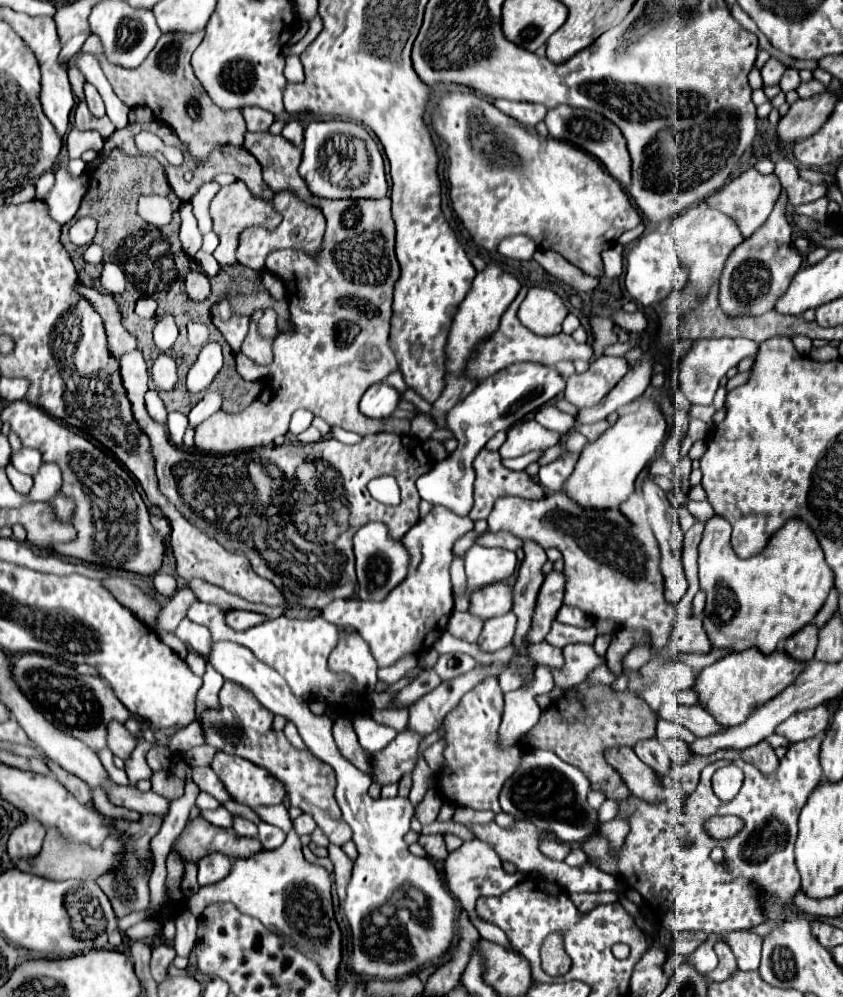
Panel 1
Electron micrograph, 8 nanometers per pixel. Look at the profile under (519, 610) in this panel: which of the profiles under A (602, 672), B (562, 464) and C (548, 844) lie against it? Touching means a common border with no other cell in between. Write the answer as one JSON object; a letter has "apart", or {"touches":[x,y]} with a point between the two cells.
{"A":"apart","B":"apart","C":"apart"}

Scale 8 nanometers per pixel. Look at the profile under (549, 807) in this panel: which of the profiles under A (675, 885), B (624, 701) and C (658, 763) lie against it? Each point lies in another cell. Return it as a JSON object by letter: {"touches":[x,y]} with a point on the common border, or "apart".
{"A":{"touches":[588,836]},"B":{"touches":[566,762]},"C":"apart"}

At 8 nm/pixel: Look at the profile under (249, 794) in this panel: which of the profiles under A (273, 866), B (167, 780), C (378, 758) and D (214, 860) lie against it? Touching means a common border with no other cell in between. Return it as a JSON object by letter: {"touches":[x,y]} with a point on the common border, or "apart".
{"A":"apart","B":"apart","C":"apart","D":"apart"}

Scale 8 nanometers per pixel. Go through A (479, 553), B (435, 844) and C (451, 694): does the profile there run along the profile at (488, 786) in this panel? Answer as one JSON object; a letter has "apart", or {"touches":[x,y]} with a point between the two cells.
{"A":"apart","B":"apart","C":{"touches":[464,694]}}

